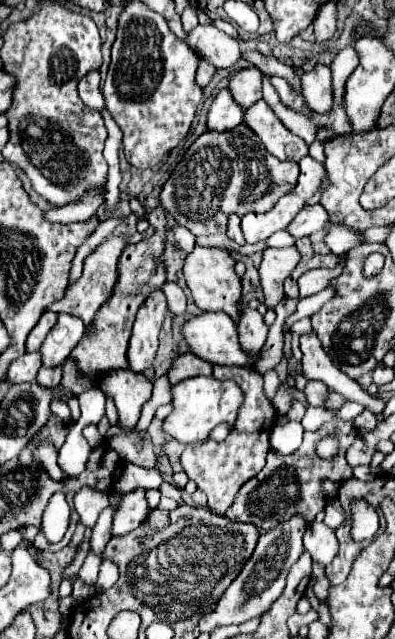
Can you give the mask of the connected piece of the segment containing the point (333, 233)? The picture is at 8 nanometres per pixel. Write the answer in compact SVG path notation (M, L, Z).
M328 226L328 228L330 228L330 232L326 234L326 244L330 246L330 250L336 256L342 256L350 248L362 244L358 232L354 232L354 230L348 230L344 226Z

